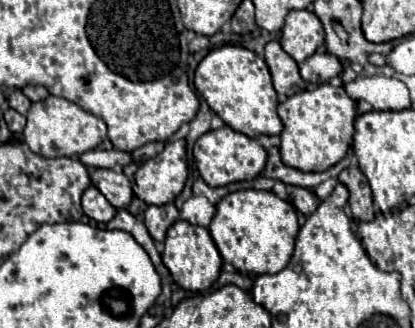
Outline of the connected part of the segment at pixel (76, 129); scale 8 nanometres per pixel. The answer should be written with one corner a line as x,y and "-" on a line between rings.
48,96
46,100
34,102
30,112
26,114
28,124
24,128
24,142
32,152
44,158
60,158
60,156
80,156
107,138
107,126
102,118
82,110
78,104
68,102
60,96

